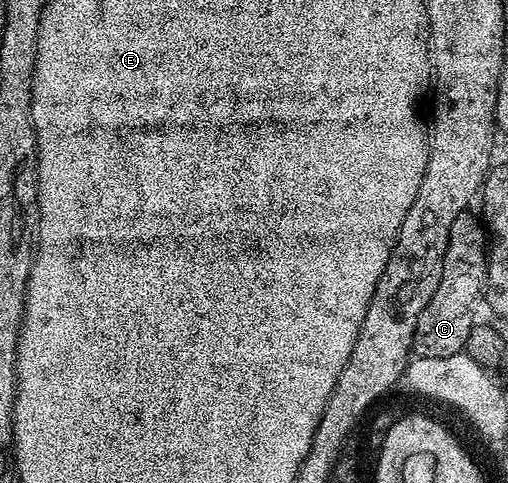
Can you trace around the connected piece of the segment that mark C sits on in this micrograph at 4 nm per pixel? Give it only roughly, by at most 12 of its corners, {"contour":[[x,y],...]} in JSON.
{"contour":[[472,213],[449,227],[443,273],[419,313],[412,354],[460,355],[487,270]]}

